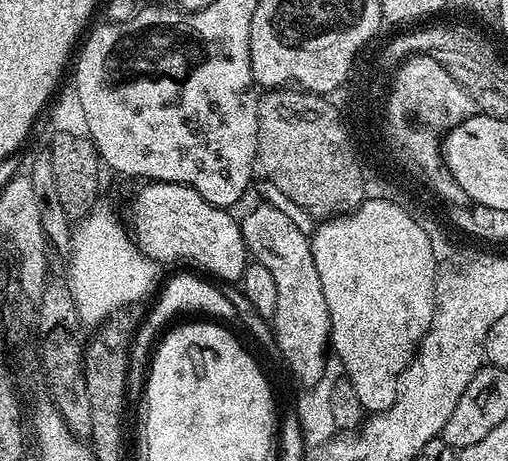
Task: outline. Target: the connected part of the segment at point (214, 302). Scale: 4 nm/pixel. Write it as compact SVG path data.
M181 271L174 275L164 286L153 308L147 311L145 319L135 329L132 347L130 350L128 378L125 382L125 398L127 407L141 403L145 397L146 377L149 375L150 360L161 334L171 325L174 318L182 314L200 314L202 318L209 318L220 322L230 322L236 314L233 302L222 294L209 279L194 272Z

